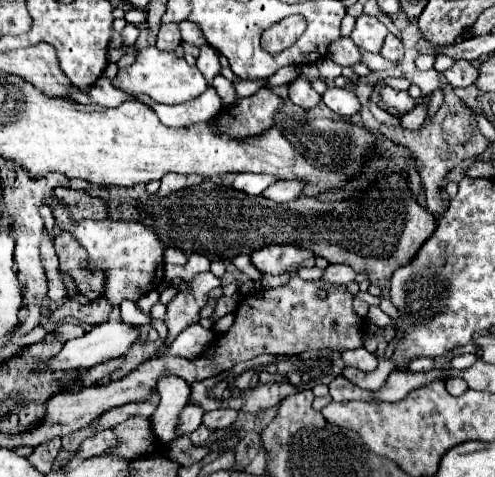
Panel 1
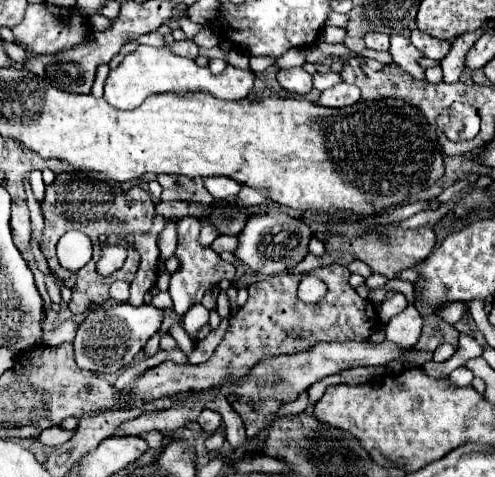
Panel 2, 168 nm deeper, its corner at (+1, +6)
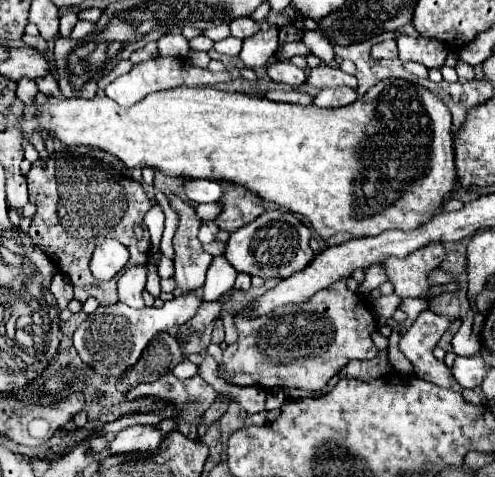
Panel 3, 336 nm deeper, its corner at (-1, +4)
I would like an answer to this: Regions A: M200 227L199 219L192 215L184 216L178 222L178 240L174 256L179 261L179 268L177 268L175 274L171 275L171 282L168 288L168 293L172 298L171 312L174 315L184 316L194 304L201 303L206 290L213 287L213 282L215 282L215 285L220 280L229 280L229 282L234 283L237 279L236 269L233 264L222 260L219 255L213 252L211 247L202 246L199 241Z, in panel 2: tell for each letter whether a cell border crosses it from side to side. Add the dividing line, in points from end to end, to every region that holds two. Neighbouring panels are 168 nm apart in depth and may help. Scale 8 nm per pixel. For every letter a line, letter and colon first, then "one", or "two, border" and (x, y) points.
A: one

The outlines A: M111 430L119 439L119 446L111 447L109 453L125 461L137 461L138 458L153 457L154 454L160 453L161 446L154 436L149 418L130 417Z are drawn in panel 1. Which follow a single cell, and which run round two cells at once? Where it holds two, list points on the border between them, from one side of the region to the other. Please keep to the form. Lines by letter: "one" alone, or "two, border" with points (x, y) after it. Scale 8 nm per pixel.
A: one

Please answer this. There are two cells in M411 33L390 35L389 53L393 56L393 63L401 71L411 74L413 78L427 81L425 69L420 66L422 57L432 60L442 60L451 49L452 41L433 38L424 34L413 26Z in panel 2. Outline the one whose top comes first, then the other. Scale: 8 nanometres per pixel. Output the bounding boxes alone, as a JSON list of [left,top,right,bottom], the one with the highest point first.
[[408,26,452,60],[388,34,427,81]]

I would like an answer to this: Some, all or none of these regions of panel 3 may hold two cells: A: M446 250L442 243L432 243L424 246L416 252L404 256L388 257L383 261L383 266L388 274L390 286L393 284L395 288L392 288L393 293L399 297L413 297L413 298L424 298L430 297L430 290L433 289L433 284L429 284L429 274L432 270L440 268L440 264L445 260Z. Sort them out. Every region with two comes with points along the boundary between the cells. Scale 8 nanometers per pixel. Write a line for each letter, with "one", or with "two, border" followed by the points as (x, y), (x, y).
A: one

